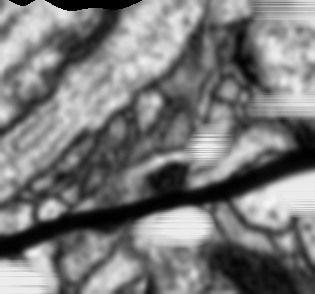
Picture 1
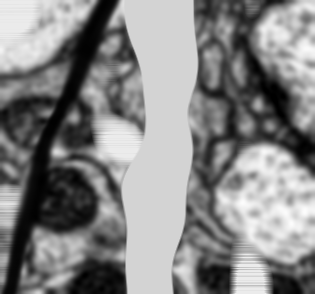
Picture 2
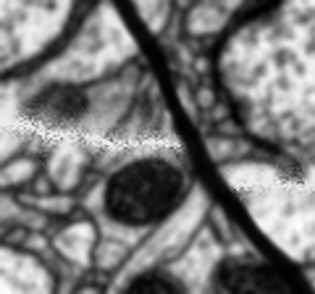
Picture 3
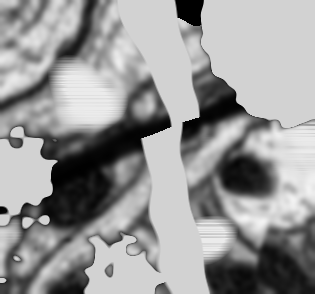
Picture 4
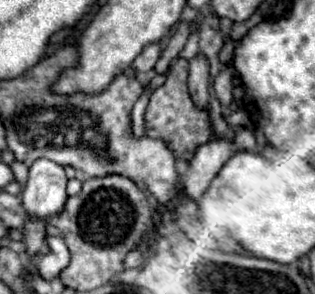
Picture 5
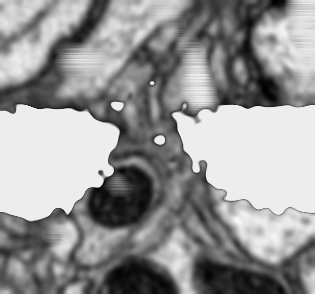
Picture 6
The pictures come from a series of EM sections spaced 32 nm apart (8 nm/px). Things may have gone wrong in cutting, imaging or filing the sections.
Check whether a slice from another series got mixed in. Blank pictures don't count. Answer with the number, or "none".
none

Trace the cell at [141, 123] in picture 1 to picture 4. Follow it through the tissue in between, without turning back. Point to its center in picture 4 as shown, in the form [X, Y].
[143, 110]

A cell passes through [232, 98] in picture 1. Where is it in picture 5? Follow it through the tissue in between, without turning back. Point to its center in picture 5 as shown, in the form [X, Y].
[223, 87]

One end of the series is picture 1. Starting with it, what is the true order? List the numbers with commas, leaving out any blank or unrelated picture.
1, 4, 3, 6, 5, 2

